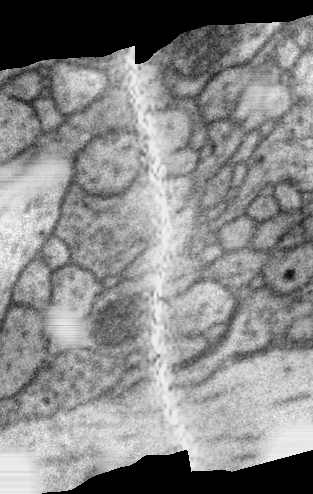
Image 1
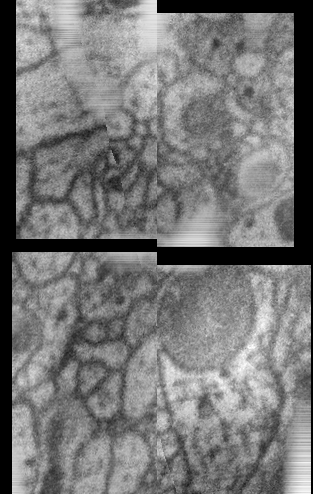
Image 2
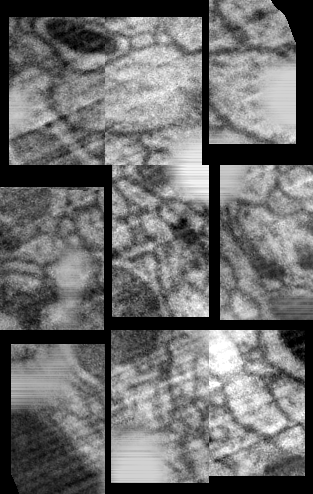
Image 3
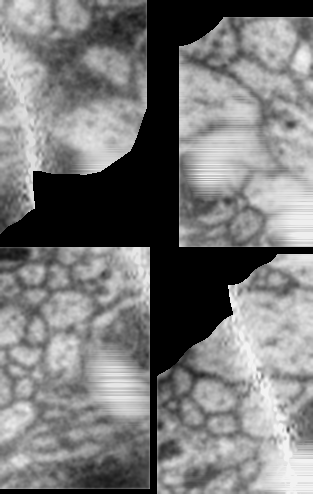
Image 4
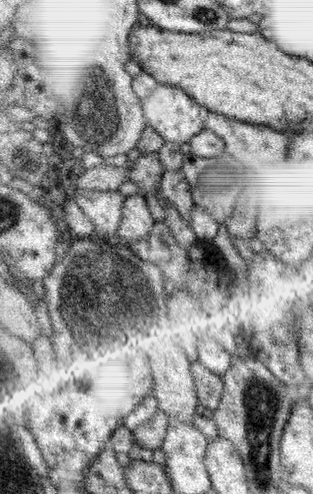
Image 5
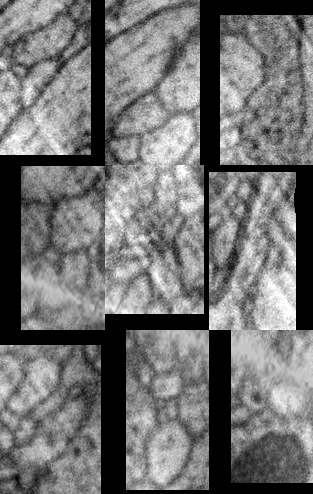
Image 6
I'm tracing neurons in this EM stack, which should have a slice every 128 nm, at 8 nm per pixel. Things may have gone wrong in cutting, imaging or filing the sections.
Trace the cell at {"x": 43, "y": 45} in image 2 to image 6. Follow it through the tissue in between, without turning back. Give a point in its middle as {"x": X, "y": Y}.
{"x": 57, "y": 37}

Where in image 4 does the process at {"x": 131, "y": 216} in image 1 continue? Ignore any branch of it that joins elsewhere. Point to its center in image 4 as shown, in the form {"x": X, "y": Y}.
{"x": 188, "y": 185}

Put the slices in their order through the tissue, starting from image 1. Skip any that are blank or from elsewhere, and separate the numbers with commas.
1, 6, 4, 3, 5, 2

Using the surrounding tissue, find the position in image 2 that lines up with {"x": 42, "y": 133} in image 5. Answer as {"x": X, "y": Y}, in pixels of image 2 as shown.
{"x": 257, "y": 137}

